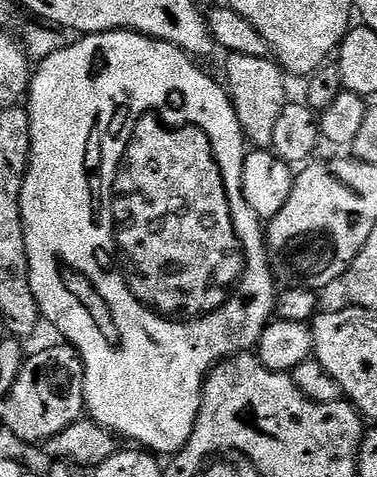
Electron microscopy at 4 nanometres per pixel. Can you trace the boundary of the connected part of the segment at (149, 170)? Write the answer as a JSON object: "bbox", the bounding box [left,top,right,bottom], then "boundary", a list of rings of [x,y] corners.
{"bbox":[20,30,276,456],"boundary":[[[109,30],[99,34],[88,34],[79,38],[76,44],[64,48],[63,51],[53,52],[45,55],[37,63],[33,71],[30,88],[28,91],[28,109],[30,112],[30,162],[26,166],[26,175],[22,181],[22,199],[20,208],[22,209],[22,227],[24,228],[24,244],[28,252],[28,264],[30,265],[30,283],[32,292],[36,296],[36,304],[42,312],[42,317],[47,323],[51,322],[60,333],[63,334],[65,341],[78,351],[84,364],[84,396],[86,397],[85,413],[93,421],[96,421],[109,430],[115,436],[123,439],[131,438],[131,443],[153,452],[155,455],[173,456],[186,446],[186,441],[192,436],[192,428],[198,419],[198,409],[202,399],[202,385],[206,382],[206,375],[222,361],[223,358],[230,358],[233,354],[245,354],[253,351],[258,345],[260,336],[264,328],[270,325],[272,315],[276,310],[276,283],[274,273],[270,270],[270,261],[266,255],[266,235],[263,223],[248,208],[248,200],[244,200],[242,191],[242,165],[246,159],[247,147],[242,147],[244,135],[242,125],[238,123],[238,117],[234,111],[234,103],[230,101],[229,93],[221,85],[217,86],[200,67],[197,66],[195,59],[179,46],[173,46],[170,42],[161,42],[158,38],[150,38],[147,34],[138,34],[134,30]]]}

